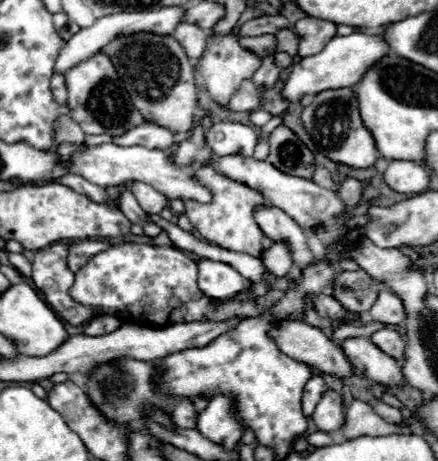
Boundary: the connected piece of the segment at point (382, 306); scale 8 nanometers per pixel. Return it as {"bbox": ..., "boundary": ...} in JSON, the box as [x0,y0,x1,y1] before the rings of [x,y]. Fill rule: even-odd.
{"bbox":[367,290,405,326],"boundary":[[[381,290],[373,308],[367,312],[367,316],[371,320],[383,322],[383,324],[391,324],[397,326],[405,320],[405,310],[403,310],[403,302],[399,296],[395,296],[389,290]]]}

